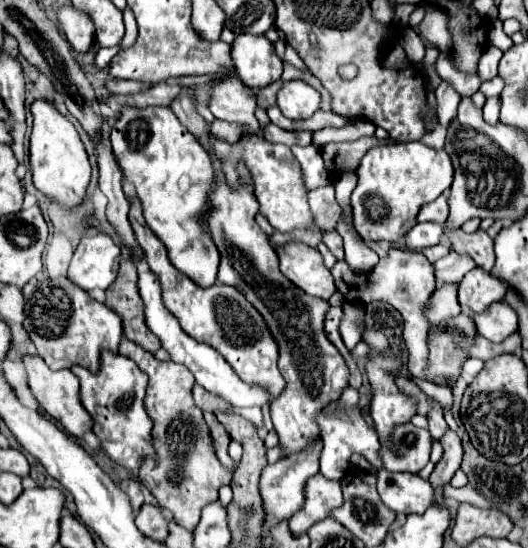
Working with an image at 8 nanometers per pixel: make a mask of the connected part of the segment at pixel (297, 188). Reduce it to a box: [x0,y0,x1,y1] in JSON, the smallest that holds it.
[213,135,323,233]

